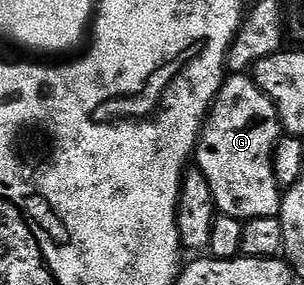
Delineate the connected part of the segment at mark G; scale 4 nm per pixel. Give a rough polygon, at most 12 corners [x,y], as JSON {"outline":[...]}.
{"outline":[[228,73],[194,165],[218,213],[276,217],[277,108]]}

